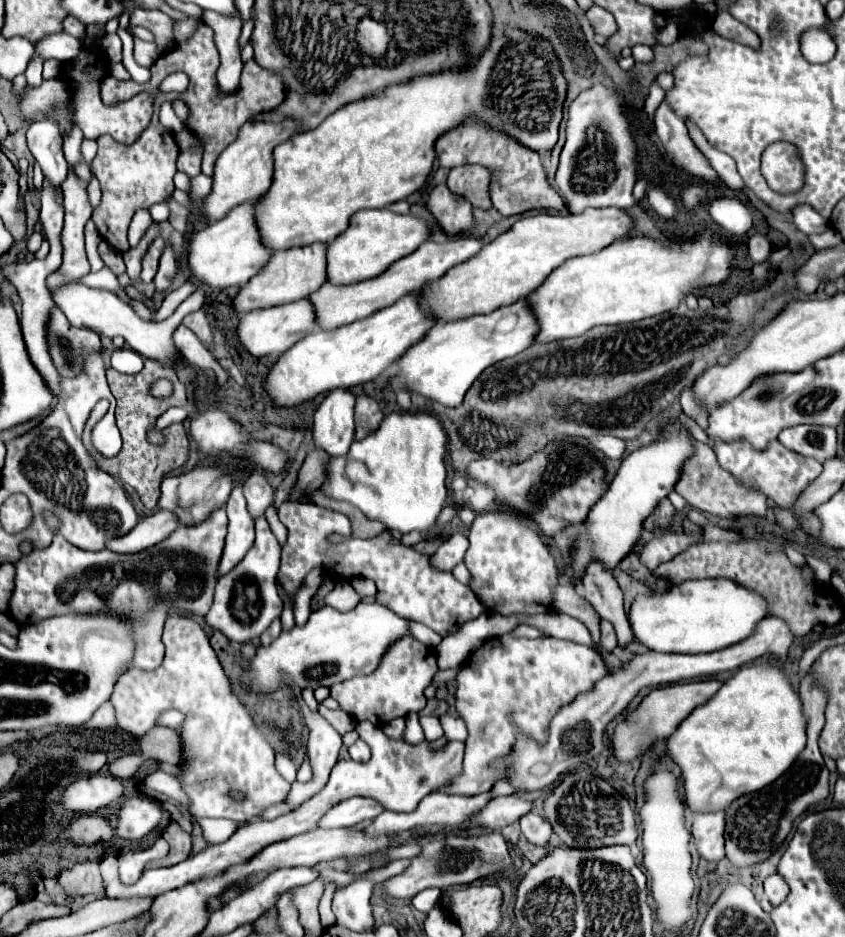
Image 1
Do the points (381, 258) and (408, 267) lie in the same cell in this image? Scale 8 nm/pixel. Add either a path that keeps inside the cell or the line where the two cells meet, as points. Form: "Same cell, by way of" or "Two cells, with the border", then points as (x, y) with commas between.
Two cells, with the border (376, 277), (384, 274), (385, 270), (388, 270), (389, 266), (393, 265), (393, 262), (409, 257), (409, 254), (417, 250)

